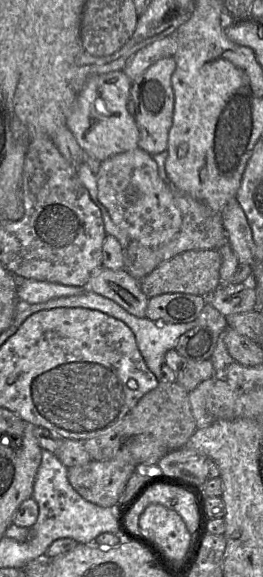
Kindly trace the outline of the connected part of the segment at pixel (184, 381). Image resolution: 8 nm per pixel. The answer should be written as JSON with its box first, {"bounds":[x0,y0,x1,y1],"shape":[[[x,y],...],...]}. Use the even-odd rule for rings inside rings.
{"bounds":[165,349,216,392],"shape":[[[174,349],[166,353],[165,364],[174,372],[176,382],[187,392],[193,391],[200,383],[216,375],[210,359],[191,361]]]}

